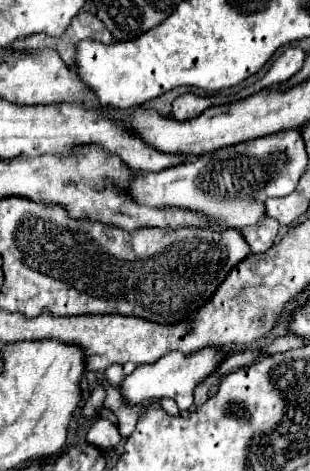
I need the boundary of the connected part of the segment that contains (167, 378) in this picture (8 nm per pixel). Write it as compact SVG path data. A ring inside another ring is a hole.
M202 347L200 351L194 351L194 353L166 353L166 357L158 359L156 363L138 365L136 371L122 381L120 385L122 395L132 405L146 401L146 399L170 397L178 403L180 409L190 409L194 403L196 387L204 383L218 369L218 365L226 359L226 355L228 351L220 347Z

